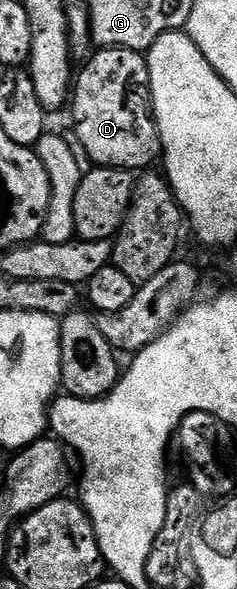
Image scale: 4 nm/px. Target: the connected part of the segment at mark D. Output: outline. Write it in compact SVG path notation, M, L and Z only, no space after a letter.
M97 48L83 62L84 70L74 77L74 88L70 94L70 110L72 121L76 124L75 140L80 140L79 148L84 148L83 156L92 160L91 164L105 169L126 169L144 171L149 168L152 160L161 156L160 133L156 129L156 118L150 108L148 84L148 58L144 53L135 53L132 49L101 49Z

